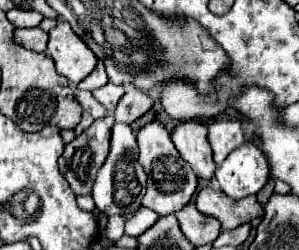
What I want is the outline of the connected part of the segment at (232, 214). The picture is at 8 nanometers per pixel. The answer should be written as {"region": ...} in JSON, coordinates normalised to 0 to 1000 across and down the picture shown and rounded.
{"region":[[[682,748],[656,780],[656,836],[682,860],[729,868],[742,892],[742,924],[776,924],[849,868],[876,868],[876,820],[863,812],[856,780],[829,780],[803,804],[769,796],[763,780],[742,780],[742,764]]]}

